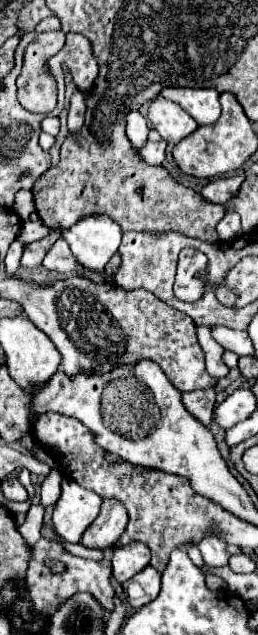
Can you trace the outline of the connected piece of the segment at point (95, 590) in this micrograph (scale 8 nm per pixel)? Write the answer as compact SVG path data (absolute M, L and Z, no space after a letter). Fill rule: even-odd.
M40 540L32 550L32 558L28 562L28 570L26 570L26 588L28 588L28 596L32 602L32 610L38 614L44 614L46 618L50 618L60 604L64 604L70 596L74 596L76 592L88 592L92 594L100 606L106 610L106 614L112 614L114 610L114 588L110 584L110 576L112 576L112 566L110 560L90 560L90 558L78 558L68 554L62 546L48 542L48 540ZM46 560L62 560L66 564L66 572L62 574L54 574L46 568Z

